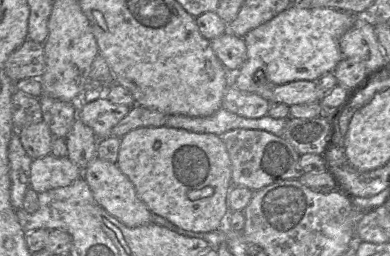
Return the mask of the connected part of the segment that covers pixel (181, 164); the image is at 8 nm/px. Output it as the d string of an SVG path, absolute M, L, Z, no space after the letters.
M166 126L136 128L120 138L116 164L133 183L138 197L153 214L184 231L209 233L219 230L229 210L228 194L233 187L231 159L220 136Z

